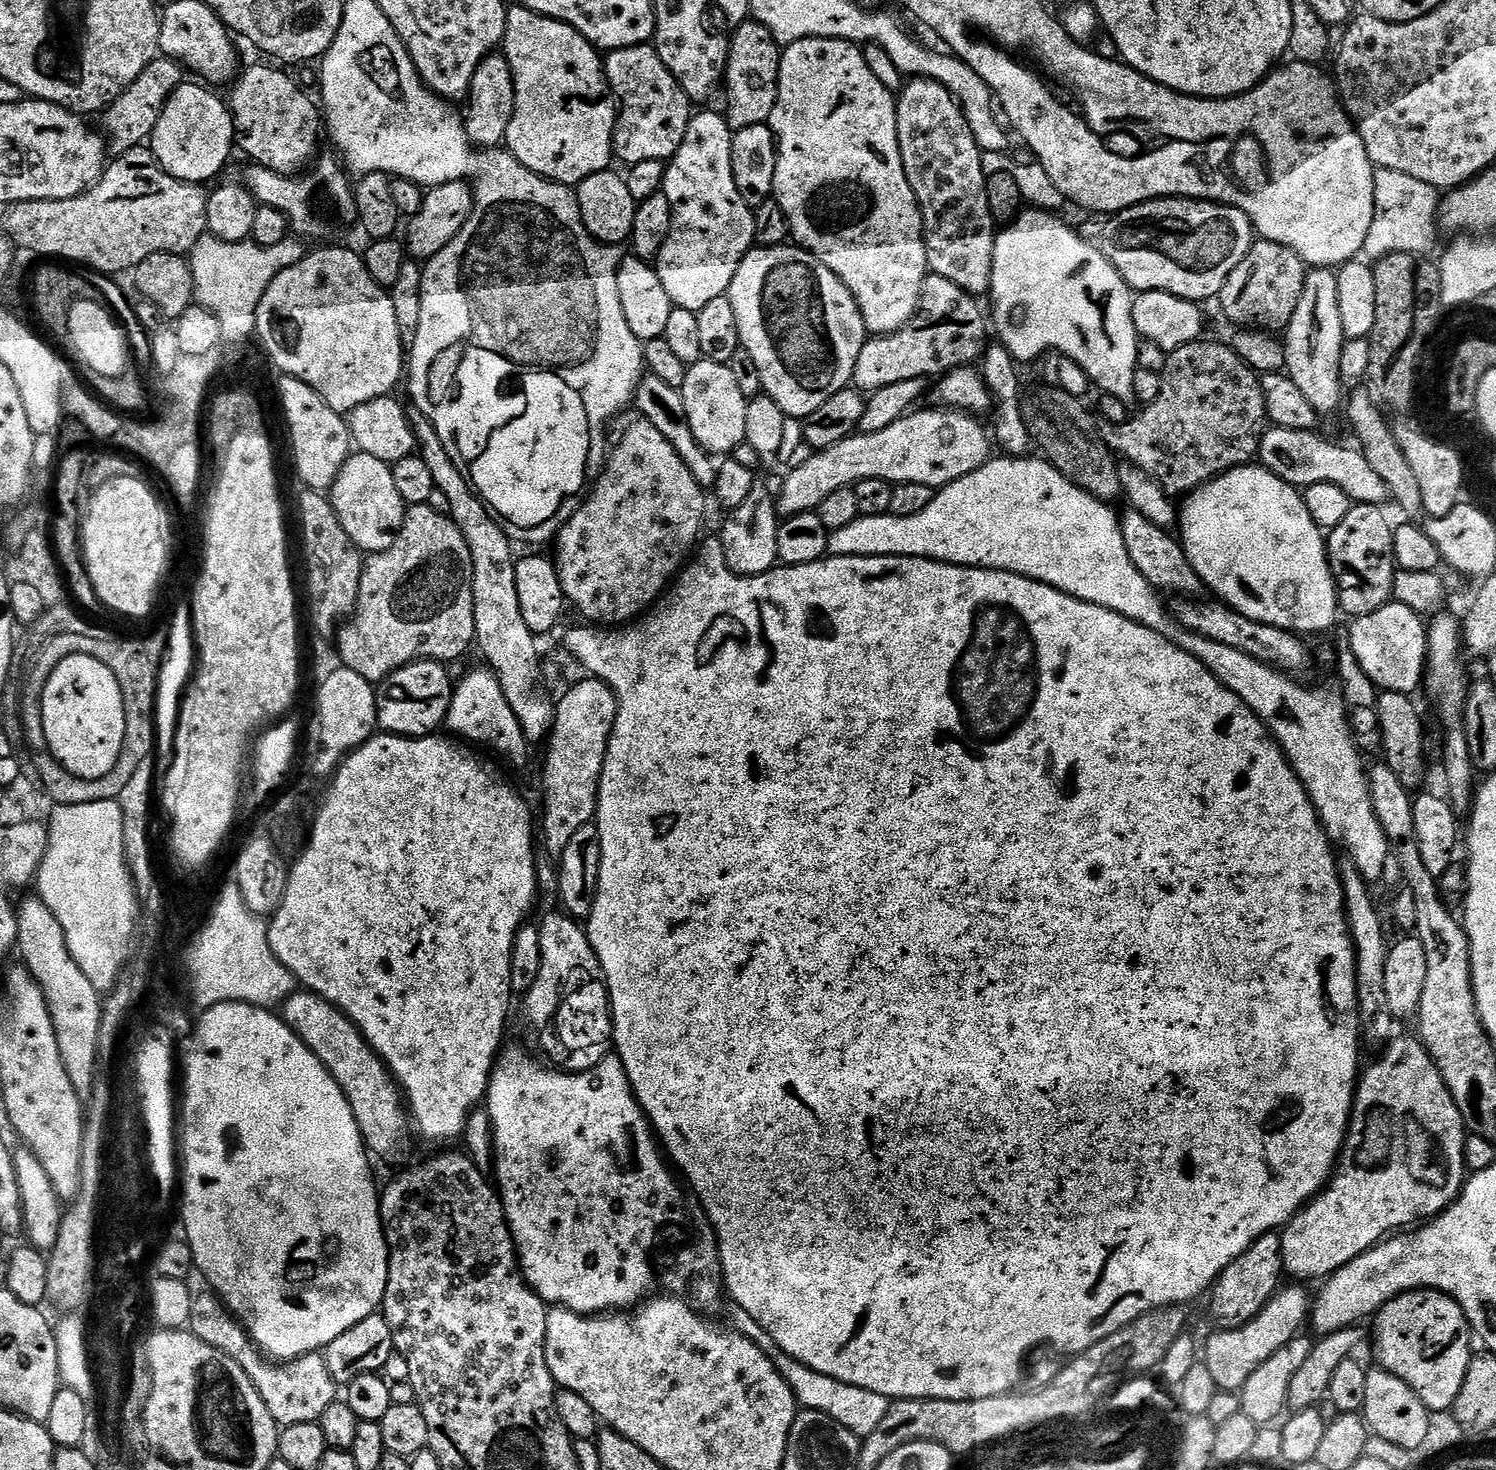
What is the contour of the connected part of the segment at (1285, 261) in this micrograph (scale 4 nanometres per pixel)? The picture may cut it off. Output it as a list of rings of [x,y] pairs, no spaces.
[[[1263,238],[1257,239],[1252,249],[1230,270],[1230,278],[1219,285],[1220,308],[1228,320],[1241,329],[1261,329],[1276,334],[1287,329],[1294,310],[1298,310],[1298,298],[1302,298],[1306,265],[1294,250]]]

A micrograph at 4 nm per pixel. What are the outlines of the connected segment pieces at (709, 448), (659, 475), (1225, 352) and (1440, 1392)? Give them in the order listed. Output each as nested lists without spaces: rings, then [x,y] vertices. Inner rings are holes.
[[[701,359],[689,367],[686,382],[679,389],[690,430],[709,454],[731,454],[738,445],[745,443],[746,406],[749,397],[744,396],[744,388],[734,369],[735,367],[727,364]]]
[[[647,422],[630,425],[625,430],[624,437],[617,442],[616,449],[613,450],[612,457],[609,458],[608,465],[604,468],[604,477],[597,482],[592,497],[565,522],[564,529],[558,532],[555,537],[556,556],[554,555],[554,563],[558,578],[562,582],[565,601],[571,607],[573,604],[588,619],[585,621],[596,626],[624,626],[643,617],[665,595],[666,589],[675,581],[681,569],[685,567],[686,561],[693,555],[694,549],[701,539],[700,527],[704,524],[704,494],[706,494],[705,489],[700,486],[694,475],[687,469],[686,463],[678,456],[674,446],[654,426]]]
[[[1204,338],[1175,349],[1162,367],[1160,393],[1154,402],[1143,405],[1141,412],[1137,416],[1135,413],[1125,424],[1099,421],[1102,438],[1113,453],[1124,455],[1123,459],[1129,464],[1140,464],[1140,456],[1148,456],[1152,476],[1173,498],[1187,497],[1189,492],[1232,468],[1251,465],[1260,450],[1260,437],[1266,431],[1268,414],[1260,376],[1233,347],[1224,344],[1211,344]]]
[[[1417,1290],[1404,1292],[1395,1296],[1393,1300],[1384,1305],[1374,1317],[1376,1323],[1376,1360],[1379,1367],[1396,1375],[1414,1390],[1414,1394],[1428,1407],[1429,1412],[1447,1413],[1452,1403],[1458,1398],[1458,1390],[1462,1390],[1462,1382],[1466,1378],[1466,1370],[1470,1366],[1474,1355],[1474,1333],[1468,1324],[1462,1306],[1456,1300],[1435,1290]]]

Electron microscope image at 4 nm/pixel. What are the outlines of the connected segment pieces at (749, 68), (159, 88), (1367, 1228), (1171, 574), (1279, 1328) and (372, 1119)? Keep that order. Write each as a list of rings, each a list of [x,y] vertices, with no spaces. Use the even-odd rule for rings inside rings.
[[[749,18],[732,33],[732,45],[728,51],[728,70],[724,73],[723,83],[728,84],[728,124],[734,130],[746,126],[768,124],[778,98],[780,89],[780,58],[782,45],[774,34]]]
[[[157,58],[150,61],[146,70],[138,74],[136,81],[102,113],[104,119],[102,132],[111,151],[113,148],[113,153],[119,154],[141,147],[158,126],[158,118],[162,118],[164,103],[181,84],[185,83],[185,80],[185,69],[177,61],[171,58]]]
[[[1403,1034],[1381,1052],[1384,1053],[1369,1068],[1367,1065],[1359,1077],[1344,1149],[1340,1151],[1330,1183],[1280,1232],[1284,1270],[1289,1277],[1296,1279],[1293,1281],[1320,1282],[1333,1276],[1338,1269],[1376,1247],[1397,1230],[1439,1216],[1464,1189],[1466,1125],[1438,1066],[1415,1035]]]
[[[1131,510],[1125,511],[1120,516],[1120,529],[1122,538],[1126,541],[1126,550],[1130,550],[1130,560],[1152,584],[1153,588],[1161,593],[1172,592],[1189,598],[1196,598],[1205,591],[1204,581],[1198,578],[1190,558],[1184,553],[1184,545],[1169,529],[1154,526],[1150,518],[1142,518],[1142,514]],[[1126,513],[1126,514],[1125,514]],[[1164,591],[1164,592],[1163,592]]]
[[[1281,1287],[1273,1300],[1253,1320],[1246,1322],[1246,1326],[1225,1332],[1213,1331],[1208,1345],[1205,1348],[1203,1345],[1202,1363],[1210,1368],[1211,1377],[1219,1391],[1239,1393],[1246,1378],[1250,1378],[1250,1374],[1254,1374],[1254,1370],[1258,1370],[1258,1366],[1270,1358],[1270,1354],[1282,1350],[1286,1342],[1301,1335],[1303,1328],[1300,1327],[1306,1324],[1310,1316],[1310,1296],[1300,1289],[1303,1287],[1292,1287],[1296,1288]]]
[[[297,990],[284,1001],[282,1019],[318,1057],[322,1066],[326,1066],[326,1070],[346,1094],[365,1147],[375,1157],[378,1155],[386,1160],[402,1161],[410,1150],[410,1120],[403,1095],[392,1073],[357,1030],[356,1024],[329,1000],[323,1000],[307,990]]]

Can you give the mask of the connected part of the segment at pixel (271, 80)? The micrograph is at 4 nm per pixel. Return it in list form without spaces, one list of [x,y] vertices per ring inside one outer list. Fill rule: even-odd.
[[[264,64],[246,68],[237,75],[231,85],[233,88],[230,111],[236,127],[236,144],[239,151],[241,148],[249,156],[247,159],[251,163],[282,172],[285,176],[303,173],[317,159],[316,147],[320,144],[320,132],[322,136],[322,112],[317,101],[312,101],[286,73],[279,72],[276,68],[267,68]]]

